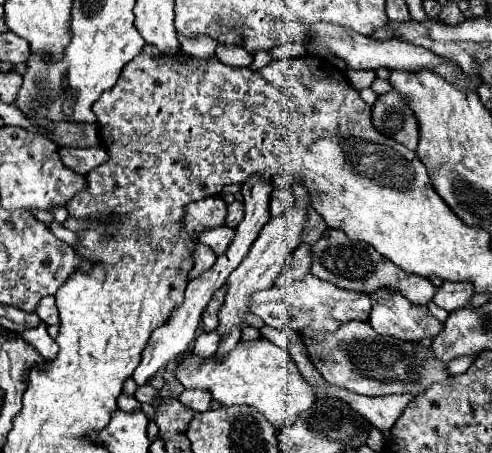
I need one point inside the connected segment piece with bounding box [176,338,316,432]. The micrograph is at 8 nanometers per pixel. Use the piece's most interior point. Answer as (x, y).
(258, 373)

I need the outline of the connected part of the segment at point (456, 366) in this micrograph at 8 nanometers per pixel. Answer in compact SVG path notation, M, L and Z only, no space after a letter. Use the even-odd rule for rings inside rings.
M473 355L467 356L467 357L463 356L463 357L453 359L447 365L448 372L453 376L462 374L466 372L466 370L471 366L474 359L475 359L475 356Z

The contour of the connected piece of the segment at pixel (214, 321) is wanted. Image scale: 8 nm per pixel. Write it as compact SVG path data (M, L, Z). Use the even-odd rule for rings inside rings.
M220 288L220 290L212 296L208 308L204 310L204 316L202 316L204 332L212 332L212 330L218 326L218 312L220 312L220 308L222 308L222 304L224 304L224 294L226 294L226 288Z

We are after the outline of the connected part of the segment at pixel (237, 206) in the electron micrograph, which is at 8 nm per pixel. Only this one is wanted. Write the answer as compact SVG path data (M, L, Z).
M234 200L234 202L228 206L228 220L226 220L226 224L232 226L232 228L236 228L242 218L244 218L244 202Z

